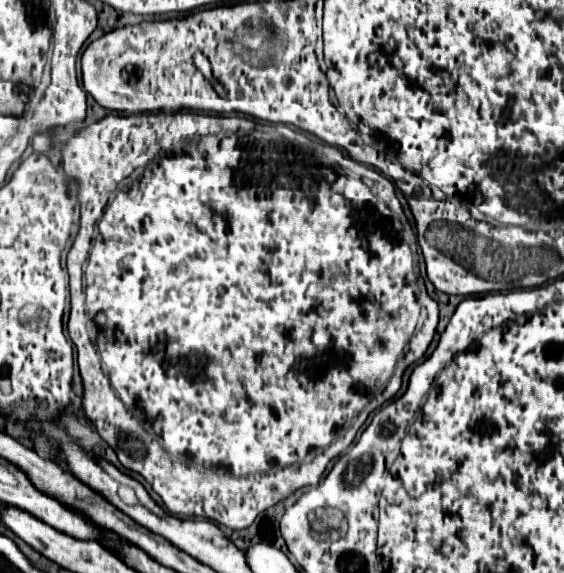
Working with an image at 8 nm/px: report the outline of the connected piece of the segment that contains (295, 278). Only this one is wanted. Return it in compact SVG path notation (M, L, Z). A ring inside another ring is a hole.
M198 111L134 113L134 115L112 115L110 113L110 115L106 115L104 119L92 123L92 125L80 127L74 137L70 137L66 143L62 143L62 165L64 165L64 171L68 175L76 177L78 183L80 183L80 191L78 191L78 197L80 197L80 231L78 231L78 237L76 237L72 249L68 252L66 267L69 276L69 291L72 295L72 313L69 315L68 333L71 341L74 341L74 345L76 345L77 363L80 367L82 381L84 381L84 411L86 411L86 417L96 427L96 431L100 433L100 437L116 451L118 461L126 469L140 473L152 485L152 489L162 497L166 509L176 517L186 517L186 519L204 517L204 519L212 519L220 525L226 525L230 529L246 529L254 523L254 519L262 511L266 511L268 507L286 499L294 491L298 491L302 487L318 485L326 465L332 459L336 459L354 441L356 431L364 425L368 413L372 413L374 409L383 406L395 397L400 385L402 385L402 375L408 369L408 365L418 361L426 353L428 345L434 339L436 325L438 325L438 305L430 297L426 297L430 307L422 305L424 299L420 301L418 277L416 277L416 271L414 271L414 251L412 251L416 247L416 235L414 235L414 231L412 231L412 227L410 227L410 223L408 223L408 219L402 211L400 201L396 199L394 183L388 177L382 177L380 173L376 173L374 169L354 161L352 157L342 155L342 151L338 151L336 147L332 147L332 145L328 145L320 139L312 139L304 133L298 133L298 131L286 127L286 125L256 123L252 119L234 117L234 115L222 117L222 115L206 115L206 113L198 113ZM376 189L384 189L388 199L392 199L392 205L388 203L388 199L382 199L376 193Z

